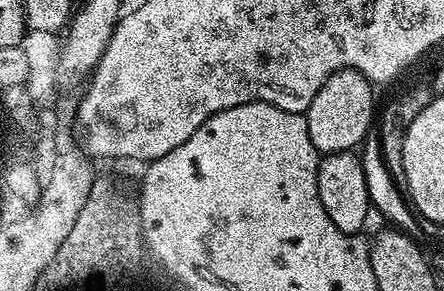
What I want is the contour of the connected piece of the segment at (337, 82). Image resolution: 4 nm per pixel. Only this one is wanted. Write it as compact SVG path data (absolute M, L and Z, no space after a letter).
M356 69L338 71L330 75L326 83L322 83L318 95L314 95L314 103L310 103L306 114L310 143L314 143L317 154L346 153L362 146L374 125L372 92L372 82L367 81Z

